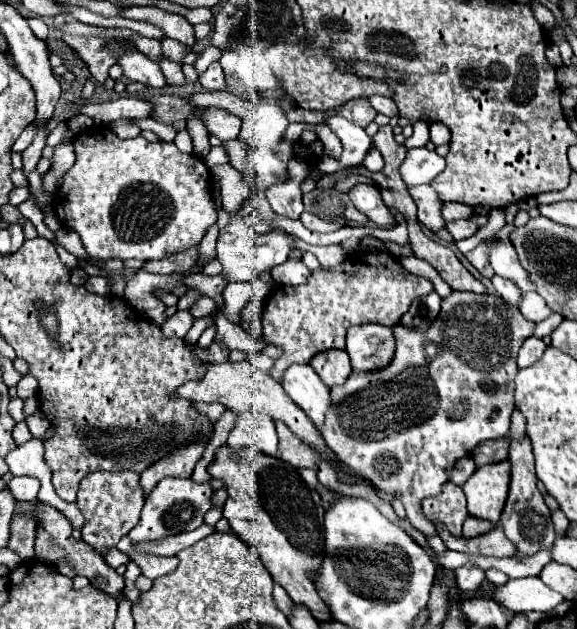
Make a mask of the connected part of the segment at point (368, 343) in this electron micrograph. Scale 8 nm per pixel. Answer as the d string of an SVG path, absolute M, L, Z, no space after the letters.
M357 325L347 331L347 349L353 371L379 371L391 365L395 335L387 325Z

